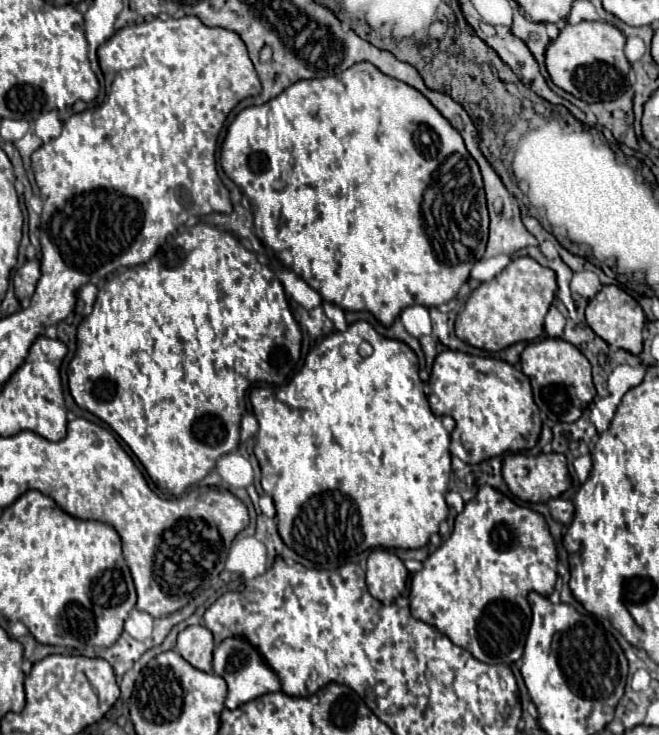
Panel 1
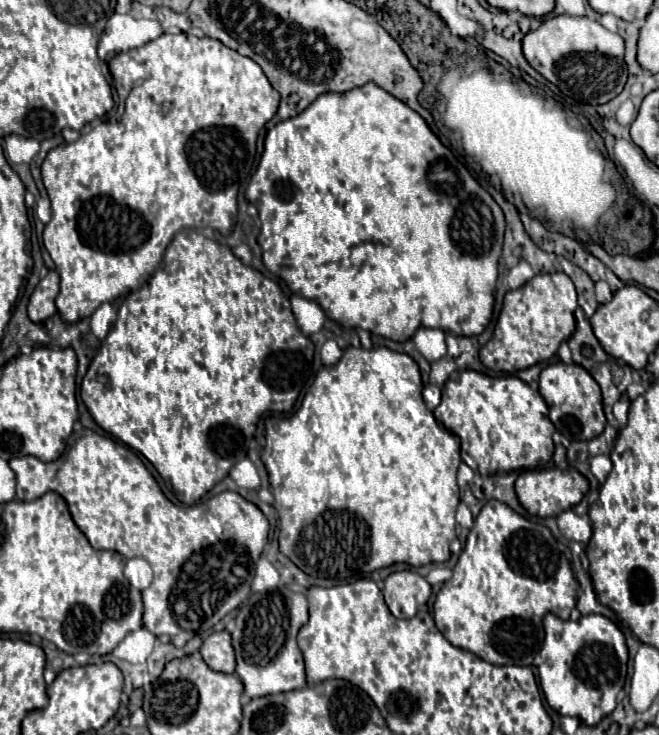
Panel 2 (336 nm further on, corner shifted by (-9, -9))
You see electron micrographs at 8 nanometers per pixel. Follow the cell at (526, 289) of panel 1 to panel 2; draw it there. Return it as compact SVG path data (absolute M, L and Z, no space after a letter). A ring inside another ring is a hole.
M540 273L540 275L532 277L520 289L506 293L500 317L498 317L494 333L492 333L492 339L486 345L480 347L480 361L492 371L512 373L512 371L520 371L520 369L526 369L526 367L532 367L540 361L550 359L552 355L556 355L560 343L566 341L574 333L576 328L574 312L576 308L577 292L568 275L564 275L564 273Z

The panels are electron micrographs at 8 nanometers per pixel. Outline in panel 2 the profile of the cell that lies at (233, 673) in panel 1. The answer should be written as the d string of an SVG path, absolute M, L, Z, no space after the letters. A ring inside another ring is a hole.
M280 585L268 593L256 593L246 599L236 615L232 647L236 651L236 675L244 683L244 695L250 699L304 689L304 659L296 645L298 629L308 621L308 601L304 593Z

